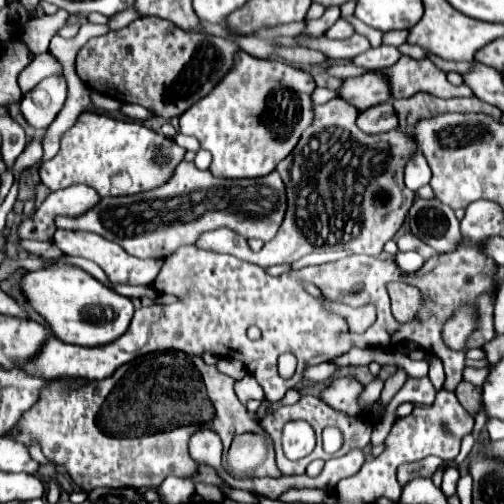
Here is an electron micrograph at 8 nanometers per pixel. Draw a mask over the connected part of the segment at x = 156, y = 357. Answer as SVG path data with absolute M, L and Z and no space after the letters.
M161 350L147 356L141 356L125 366L121 366L113 376L105 380L93 382L75 382L69 390L63 390L61 384L49 384L41 394L41 400L27 410L17 422L19 434L7 434L11 440L21 442L23 446L31 446L33 442L39 444L41 452L55 464L63 466L71 472L75 484L91 492L99 486L109 488L157 488L167 476L181 476L181 478L195 478L197 464L189 456L189 436L201 428L209 428L217 432L229 450L233 436L241 432L257 432L269 448L265 462L257 468L257 476L283 476L275 464L275 452L271 438L253 422L247 414L247 408L235 396L235 380L217 372L215 366L203 362L201 356L193 356L187 352L177 350Z

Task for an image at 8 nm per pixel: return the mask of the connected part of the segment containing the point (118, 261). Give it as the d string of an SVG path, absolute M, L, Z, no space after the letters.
M57 230L53 236L53 242L57 248L61 248L65 254L69 256L81 256L87 260L93 260L95 264L99 264L107 278L111 282L117 284L135 284L135 286L149 286L153 284L153 280L157 278L163 260L137 260L135 256L129 256L125 250L121 250L117 244L113 244L111 240L105 240L103 236L91 234L91 232L71 232L71 230Z

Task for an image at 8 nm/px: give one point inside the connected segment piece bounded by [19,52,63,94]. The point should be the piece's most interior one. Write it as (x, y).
(42, 66)

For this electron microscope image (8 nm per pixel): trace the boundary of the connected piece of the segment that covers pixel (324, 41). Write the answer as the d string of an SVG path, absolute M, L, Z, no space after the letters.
M353 34L347 40L329 40L325 36L319 38L303 38L301 46L321 50L329 58L341 58L341 60L353 60L353 56L359 56L369 48L369 40L365 36Z

